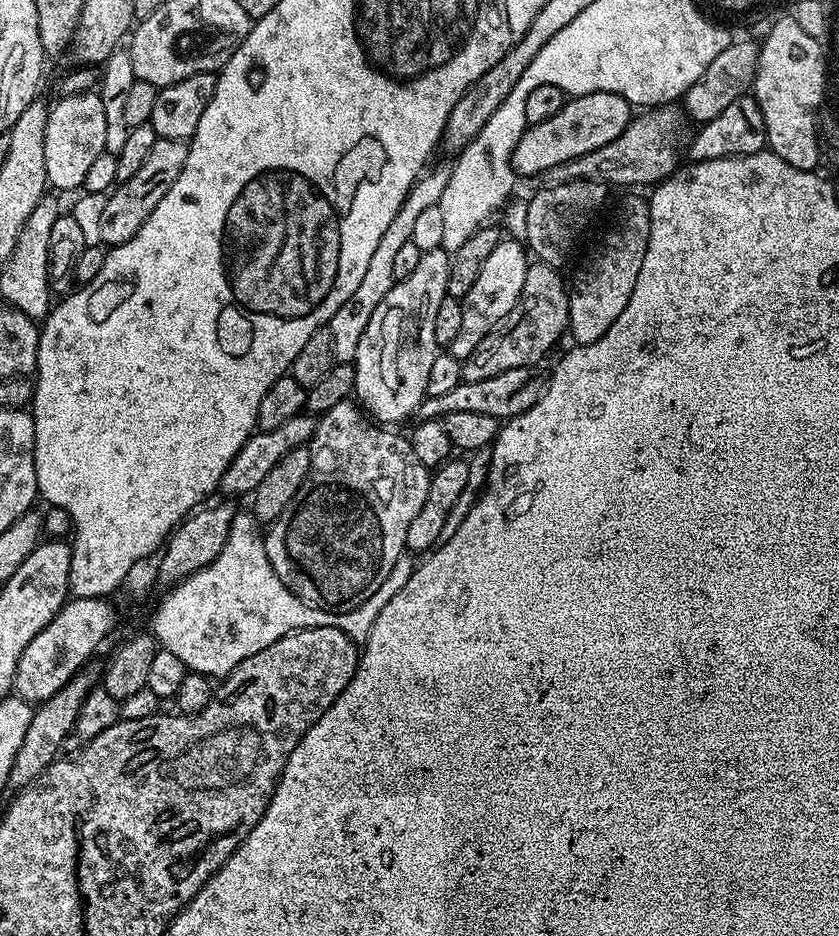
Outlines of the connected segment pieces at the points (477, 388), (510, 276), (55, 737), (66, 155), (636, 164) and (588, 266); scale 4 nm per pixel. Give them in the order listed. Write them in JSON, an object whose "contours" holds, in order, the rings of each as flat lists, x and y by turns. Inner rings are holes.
{"contours":[[[539,367,515,368,514,370,502,370,494,378,482,378,482,382,466,382,461,380,454,390,447,394,437,396,425,396,424,401,418,406,415,419,421,420,440,420,455,411,463,413,475,413,492,415,499,422,507,422,513,416,522,414,534,406,546,384,546,374,540,371]],[[501,239,498,246,486,262,482,262,482,270,478,270,478,278,474,278,474,286,462,297,462,326,458,330,450,351,454,358,460,361,468,359,474,350,478,350,478,342,486,338,514,310,518,302,518,294,522,294,522,282,526,282,526,270,530,263,529,253,519,239],[520,243,520,244,519,244]],[[84,675,73,676,72,681,66,687,58,690,58,694,45,700,33,711,30,730,26,730,26,738,22,738,22,746,18,748,14,766,10,766,8,782,13,789,19,790,25,788,27,784,34,783,52,764,53,760,61,755,60,743,68,735,73,735,83,704,94,688,91,678]],[[95,91,74,93,72,95,61,95,60,101,54,103,48,110,48,121,46,122,46,174,48,184,51,187,61,188,68,192,71,188,79,189,86,178,86,170,90,170,90,165,98,154,105,152,106,142,106,110,102,110,102,98]],[[660,107,644,110,641,116,640,113,633,115,626,130,622,130,622,134,614,138,614,142,601,146,598,150,590,150,590,154,582,154,582,158,550,166,550,170,546,170,543,174,543,187,562,186,575,180,593,180,609,186,615,184,655,186,661,180,667,180,681,167,680,155,683,152,685,155,689,151,690,121,679,107,676,107,677,109]],[[632,196,620,208,620,225,601,238,600,245,570,280,567,331,570,336,572,332,577,345,598,342,598,338,614,326,614,318,626,310,626,302,630,302,630,294,634,294,634,282,638,282,638,270,642,270,642,258,646,258,649,238,648,205,643,199]]]}

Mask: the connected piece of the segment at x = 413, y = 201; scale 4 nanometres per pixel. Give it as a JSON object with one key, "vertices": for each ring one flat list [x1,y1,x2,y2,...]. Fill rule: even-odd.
{"vertices":[[447,163,440,164,433,172,425,171,413,184,412,189,408,191,407,198,402,202,398,214,394,214,394,222,390,222,386,234,382,234,382,238,378,238,378,246,372,248,374,254,370,256,370,266,366,266,366,274,362,278,362,282,355,288,354,294,350,294,350,298,346,298,346,302,342,302,342,306,338,306,338,310,328,321,326,327,334,342,334,354,339,363,351,364,355,361,358,354,358,342,362,342,362,330,366,330,374,310,378,310,378,302,382,302,382,298,386,298,386,294,396,283,394,258,398,255,398,249,406,246,406,242,412,238,414,222,421,216,422,210,440,203,442,194,446,190,446,182,450,182,451,173,451,167]]}

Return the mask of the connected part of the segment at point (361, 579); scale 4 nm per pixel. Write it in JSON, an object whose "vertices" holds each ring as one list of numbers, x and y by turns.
{"vertices":[[348,398,323,412,323,415,317,419,316,429,310,441,312,457,308,476,298,490,298,494,294,494,294,498,286,506,286,510,282,510,279,518,267,525,268,533,267,530,263,533,264,549,270,558,270,566,274,566,274,574,278,574,281,582,298,599,313,604,315,608,321,608,327,612,349,612,362,606,362,602,366,602,366,598,370,598,370,594,374,594,374,590,378,590,378,586,382,586,382,582,386,582,386,574,390,574,390,570,394,570,394,562,398,562,398,558,405,555,406,530,410,530,410,522,414,522,418,510,422,510,422,502,426,502,426,494,430,490,430,470,425,464,418,462,412,449,411,439,407,435,399,436,396,432,399,431,389,430,387,427,373,422,362,411,359,403]]}

